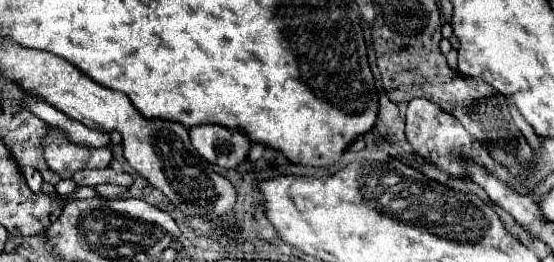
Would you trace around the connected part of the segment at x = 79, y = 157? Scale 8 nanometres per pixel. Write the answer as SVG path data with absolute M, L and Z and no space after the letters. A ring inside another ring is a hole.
M51 124L43 136L43 156L47 166L61 178L73 178L73 174L83 168L107 168L113 158L109 146L93 148L75 144L63 130Z

